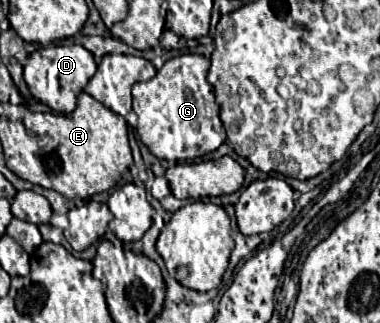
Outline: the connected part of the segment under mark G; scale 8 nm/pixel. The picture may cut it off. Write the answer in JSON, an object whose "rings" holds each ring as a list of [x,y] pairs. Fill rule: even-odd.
{"rings":[[[185,54],[165,62],[147,82],[133,86],[133,112],[137,114],[137,134],[149,152],[163,160],[185,162],[217,150],[225,142],[211,84],[207,82],[209,60],[199,54]]]}

